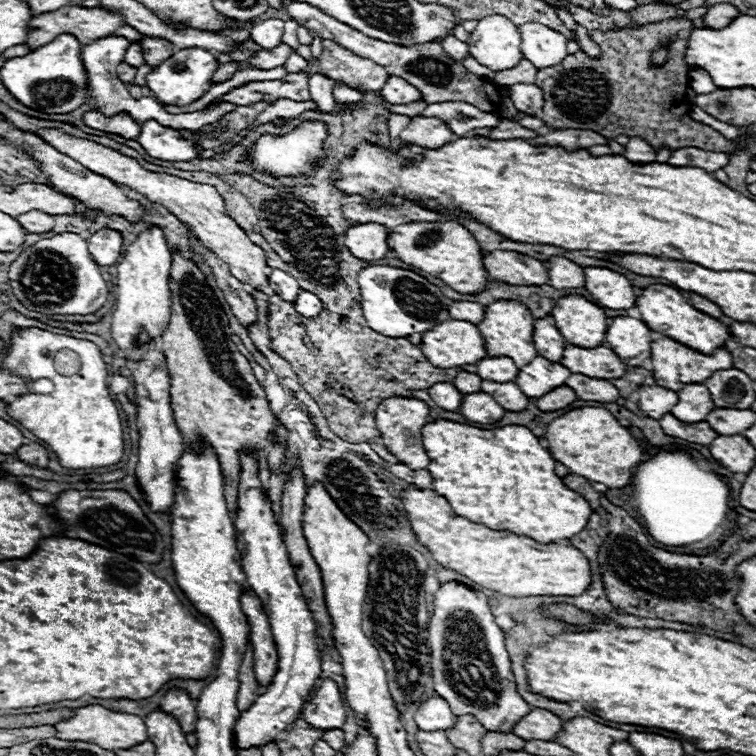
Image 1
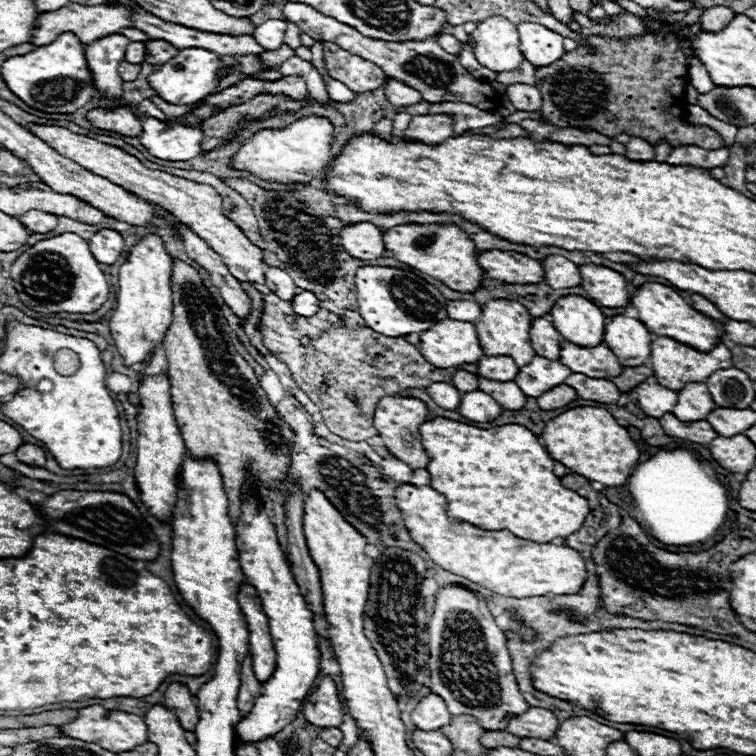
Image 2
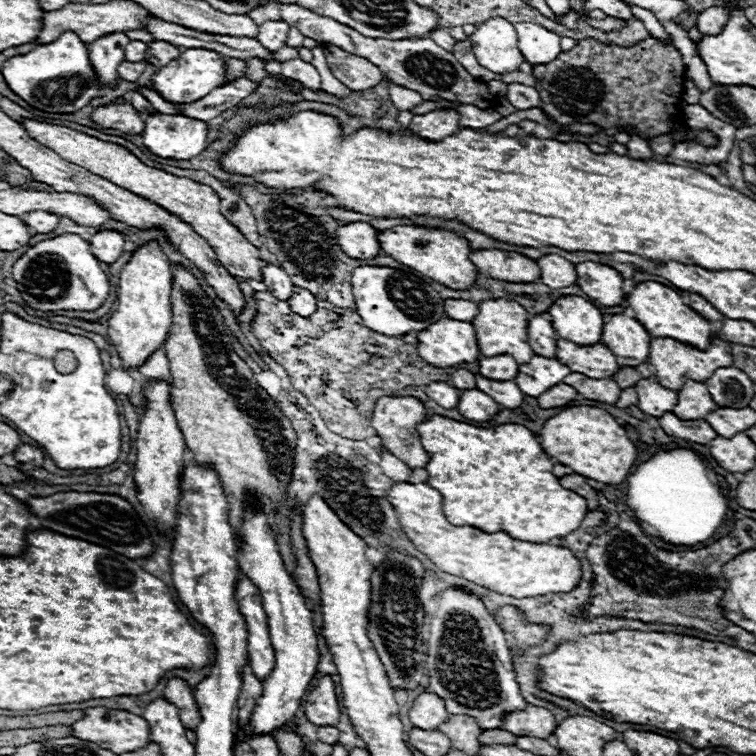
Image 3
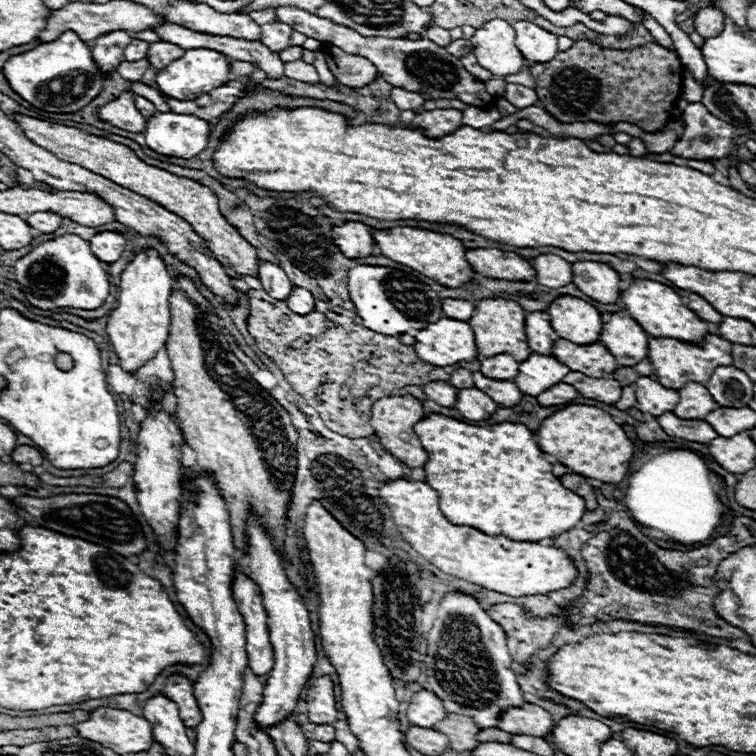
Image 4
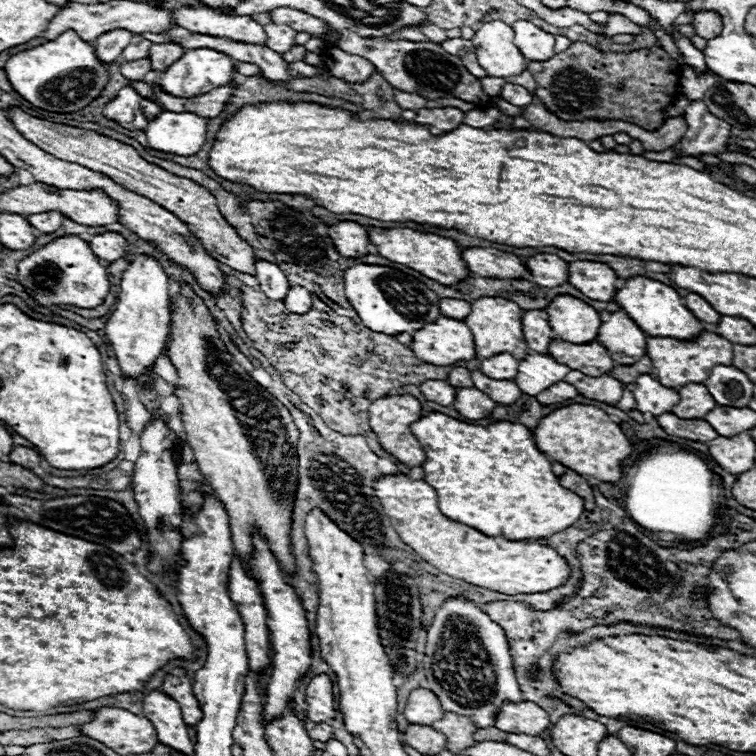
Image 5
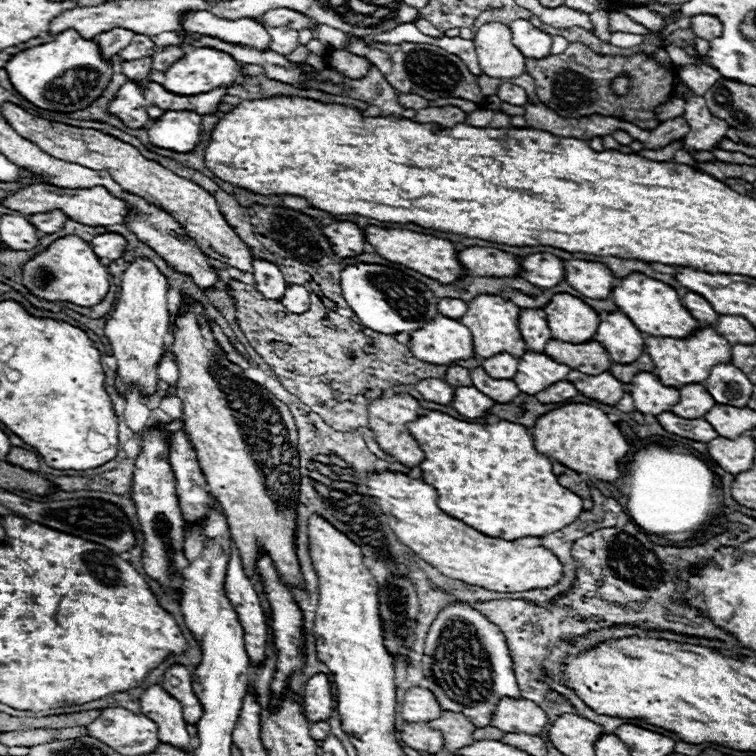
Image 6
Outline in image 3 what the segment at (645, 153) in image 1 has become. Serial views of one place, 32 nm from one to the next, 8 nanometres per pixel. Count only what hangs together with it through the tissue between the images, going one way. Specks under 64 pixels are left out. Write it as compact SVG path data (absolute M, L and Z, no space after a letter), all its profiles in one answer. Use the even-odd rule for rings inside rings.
M632 136L632 140L626 144L626 148L628 148L628 156L634 156L634 160L650 160L654 156L648 142L638 136Z

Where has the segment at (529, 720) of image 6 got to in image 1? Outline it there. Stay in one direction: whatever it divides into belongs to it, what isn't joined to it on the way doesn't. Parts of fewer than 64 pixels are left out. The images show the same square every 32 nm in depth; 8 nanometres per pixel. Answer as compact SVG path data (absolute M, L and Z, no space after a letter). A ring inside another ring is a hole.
M532 708L530 714L526 714L516 726L514 726L514 734L520 736L522 740L556 740L556 736L562 732L564 722L542 708Z

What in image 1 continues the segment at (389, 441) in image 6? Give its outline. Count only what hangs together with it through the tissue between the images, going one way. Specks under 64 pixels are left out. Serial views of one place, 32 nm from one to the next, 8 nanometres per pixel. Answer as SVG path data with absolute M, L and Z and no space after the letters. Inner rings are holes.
M390 398L382 400L376 412L376 428L380 430L382 442L390 454L396 456L398 462L406 464L410 470L426 470L430 458L422 446L422 426L430 422L430 408L426 402L416 398Z

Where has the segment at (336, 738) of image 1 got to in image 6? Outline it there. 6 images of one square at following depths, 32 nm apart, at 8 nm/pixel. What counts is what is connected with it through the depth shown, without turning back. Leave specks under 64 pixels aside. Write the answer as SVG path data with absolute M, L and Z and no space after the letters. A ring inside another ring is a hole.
M314 722L314 724L310 726L310 736L312 736L314 740L324 740L328 734L330 734L330 726L328 726L326 722Z

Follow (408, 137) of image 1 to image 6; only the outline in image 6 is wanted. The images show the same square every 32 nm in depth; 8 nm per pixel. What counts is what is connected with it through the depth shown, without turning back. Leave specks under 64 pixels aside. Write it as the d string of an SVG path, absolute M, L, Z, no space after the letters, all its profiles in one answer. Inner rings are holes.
M442 106L442 108L424 108L418 110L414 116L416 122L428 122L428 124L438 124L440 128L452 128L458 122L466 120L466 112L456 108L456 106Z

